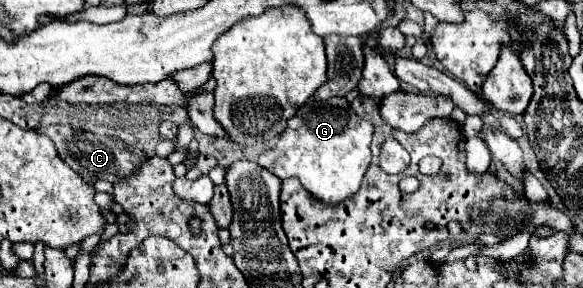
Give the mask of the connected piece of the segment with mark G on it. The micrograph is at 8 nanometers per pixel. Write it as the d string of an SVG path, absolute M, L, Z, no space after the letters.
M331 98L327 102L307 100L287 122L287 130L281 134L277 146L263 152L257 162L281 180L291 176L299 178L301 184L325 204L337 204L359 190L371 162L371 140L373 126L361 120L345 98Z

